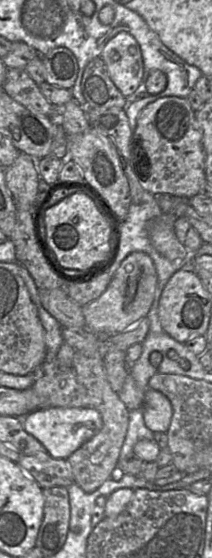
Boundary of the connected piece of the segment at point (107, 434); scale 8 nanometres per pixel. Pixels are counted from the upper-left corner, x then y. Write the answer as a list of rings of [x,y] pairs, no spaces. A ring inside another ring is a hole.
[[[100,338],[100,348],[94,355],[84,355],[75,352],[72,367],[77,380],[83,384],[91,398],[91,407],[96,409],[102,417],[102,428],[89,441],[72,453],[67,461],[71,466],[74,483],[84,492],[92,493],[108,480],[117,466],[118,458],[126,439],[129,424],[129,410],[119,399],[118,394],[111,388],[103,364],[107,348],[103,346]]]

